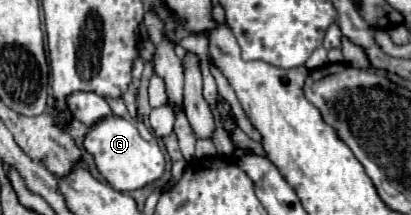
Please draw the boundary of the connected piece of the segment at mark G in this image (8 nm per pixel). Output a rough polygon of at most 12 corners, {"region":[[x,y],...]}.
{"region":[[118,115],[84,135],[84,149],[116,191],[164,173],[156,143]]}

